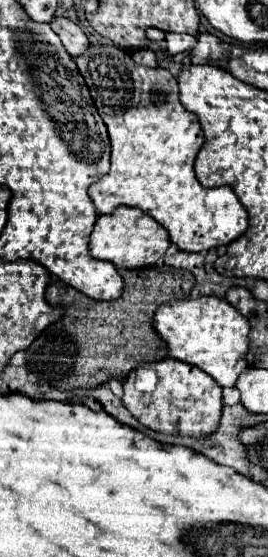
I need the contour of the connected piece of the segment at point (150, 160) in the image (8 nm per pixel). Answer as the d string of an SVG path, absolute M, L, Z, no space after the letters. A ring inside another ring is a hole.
M94 43L84 55L72 57L86 85L90 87L90 95L94 97L96 109L104 119L110 135L112 147L112 165L106 177L94 183L88 189L88 195L100 215L110 215L118 209L118 205L136 207L152 215L164 229L170 231L170 241L188 253L208 251L220 245L228 245L238 239L248 229L248 215L242 203L238 201L232 187L206 189L198 183L194 175L194 157L202 147L202 127L198 117L188 111L178 99L178 81L170 75L170 71L156 67L142 67L132 61L132 57L116 45Z

